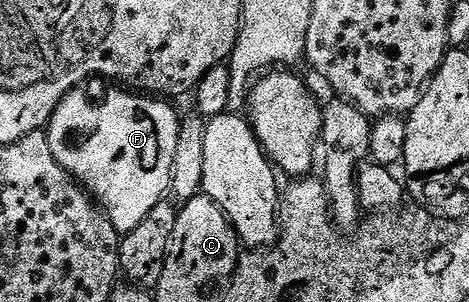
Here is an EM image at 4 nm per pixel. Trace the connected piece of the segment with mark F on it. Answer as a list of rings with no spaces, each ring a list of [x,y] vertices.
[[[81,90],[67,93],[49,119],[47,135],[57,164],[63,166],[96,200],[117,232],[124,234],[141,225],[147,214],[162,203],[170,191],[171,168],[179,146],[182,117],[177,116],[168,99],[138,94],[133,90],[117,91],[121,92],[111,93],[102,104],[92,104]]]

